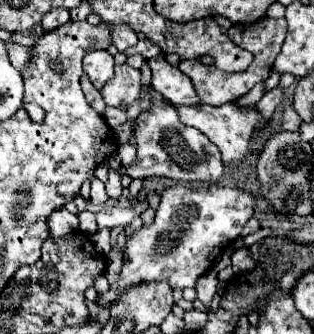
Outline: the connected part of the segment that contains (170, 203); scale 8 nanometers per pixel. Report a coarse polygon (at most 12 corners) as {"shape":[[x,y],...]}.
{"shape":[[173,186],[125,244],[139,282],[195,286],[253,216],[241,188]]}

